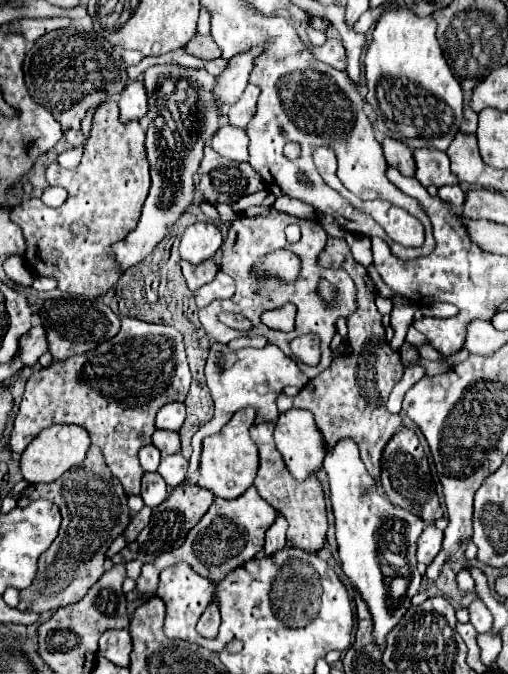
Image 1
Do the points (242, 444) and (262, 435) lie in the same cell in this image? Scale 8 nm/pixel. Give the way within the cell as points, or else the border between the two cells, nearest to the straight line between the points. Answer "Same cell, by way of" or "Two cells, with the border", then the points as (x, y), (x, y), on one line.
Two cells, with the border (254, 423), (250, 429), (250, 437), (257, 445), (260, 458), (260, 468), (254, 485)

